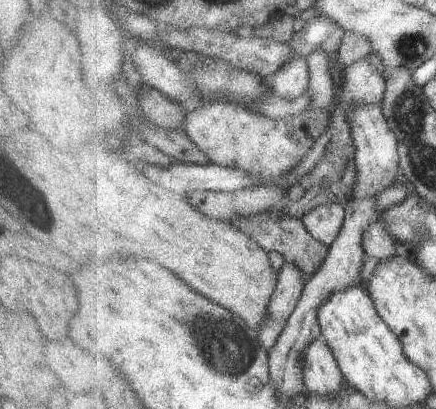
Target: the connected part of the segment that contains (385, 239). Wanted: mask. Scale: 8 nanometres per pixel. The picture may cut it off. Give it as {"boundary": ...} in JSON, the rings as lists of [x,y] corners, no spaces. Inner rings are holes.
{"boundary":[[[382,219],[369,225],[369,229],[363,235],[363,247],[367,255],[378,260],[387,259],[402,251],[397,239],[387,229]]]}

